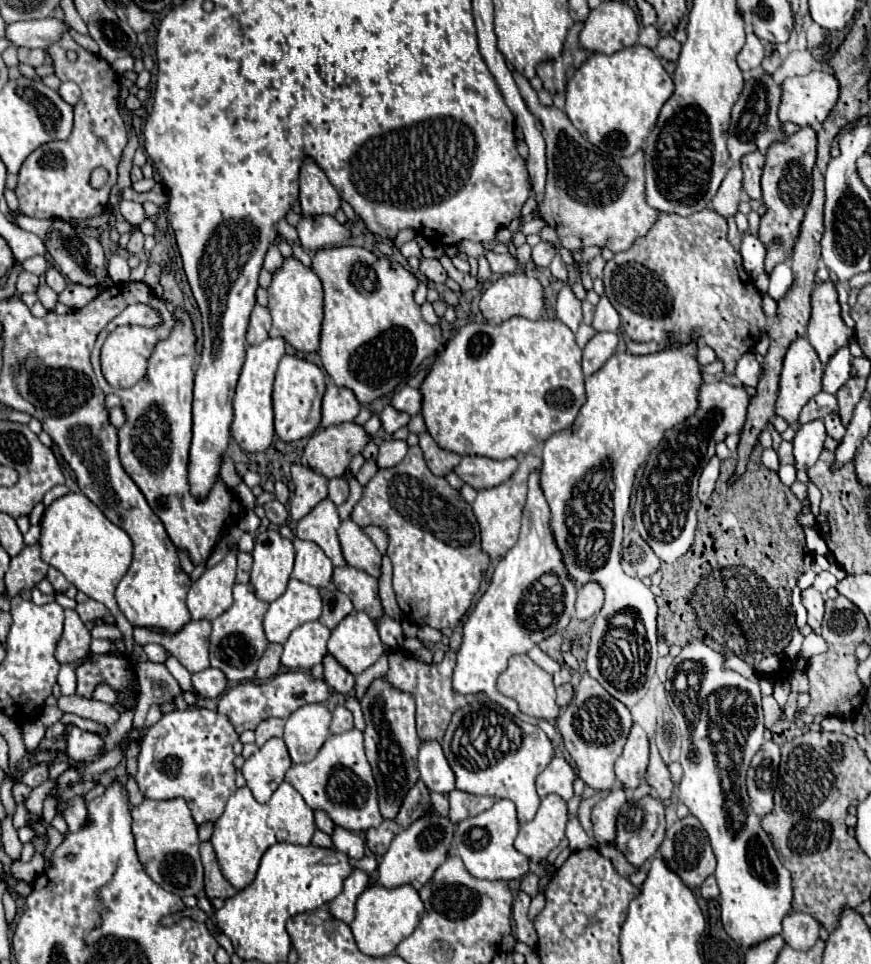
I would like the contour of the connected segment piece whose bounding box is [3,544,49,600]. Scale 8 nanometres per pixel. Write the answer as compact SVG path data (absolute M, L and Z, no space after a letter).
M39 544L25 546L23 552L15 558L11 558L11 566L5 574L5 592L9 600L13 596L19 596L27 588L35 588L45 576L49 566L39 556Z

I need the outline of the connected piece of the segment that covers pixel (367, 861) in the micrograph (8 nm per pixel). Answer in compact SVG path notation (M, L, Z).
M365 856L363 860L355 860L350 858L350 863L353 867L361 868L361 870L365 870L367 874L375 874L375 870L377 870L377 860L373 858L373 856Z

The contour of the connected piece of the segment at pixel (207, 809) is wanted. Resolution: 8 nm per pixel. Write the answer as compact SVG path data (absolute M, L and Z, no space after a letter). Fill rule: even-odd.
M199 708L175 710L165 714L155 726L147 728L141 738L141 752L135 780L149 800L183 798L197 826L215 822L225 808L227 798L237 790L233 768L233 742L237 742L227 716Z

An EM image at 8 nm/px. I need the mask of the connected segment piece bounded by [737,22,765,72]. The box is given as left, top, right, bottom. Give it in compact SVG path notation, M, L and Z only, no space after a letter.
M747 22L747 26L745 26L745 32L747 32L747 42L745 42L743 50L741 50L739 56L737 56L739 68L741 68L743 72L747 72L747 70L751 70L751 68L757 68L757 66L763 62L763 56L765 56L763 44L761 44L761 40L755 36L753 26L751 26L749 22Z

